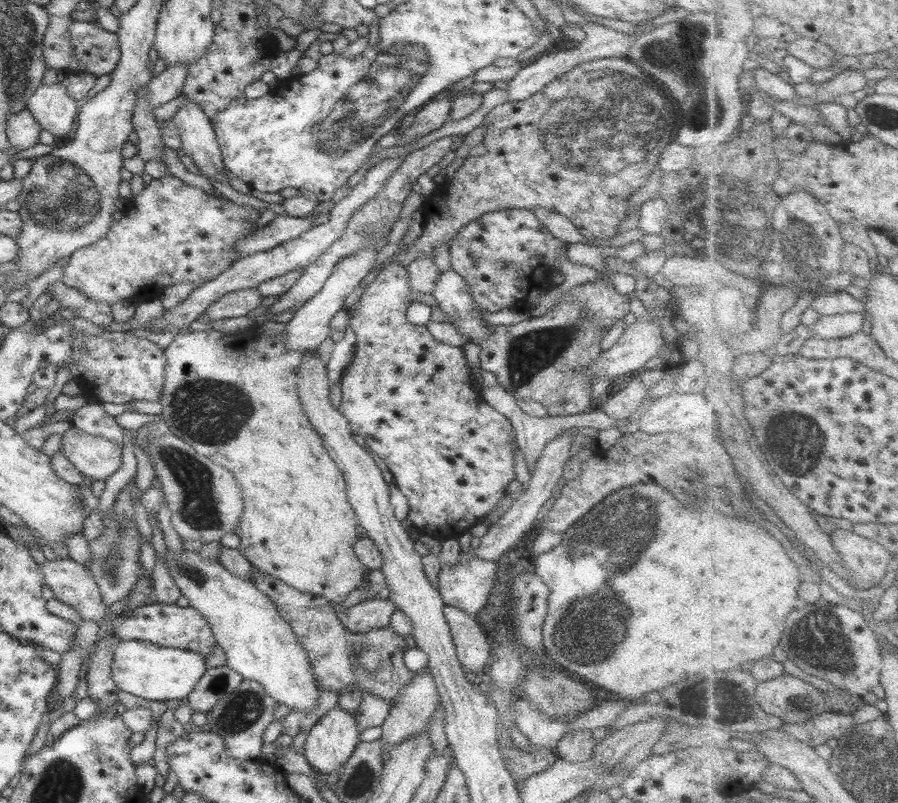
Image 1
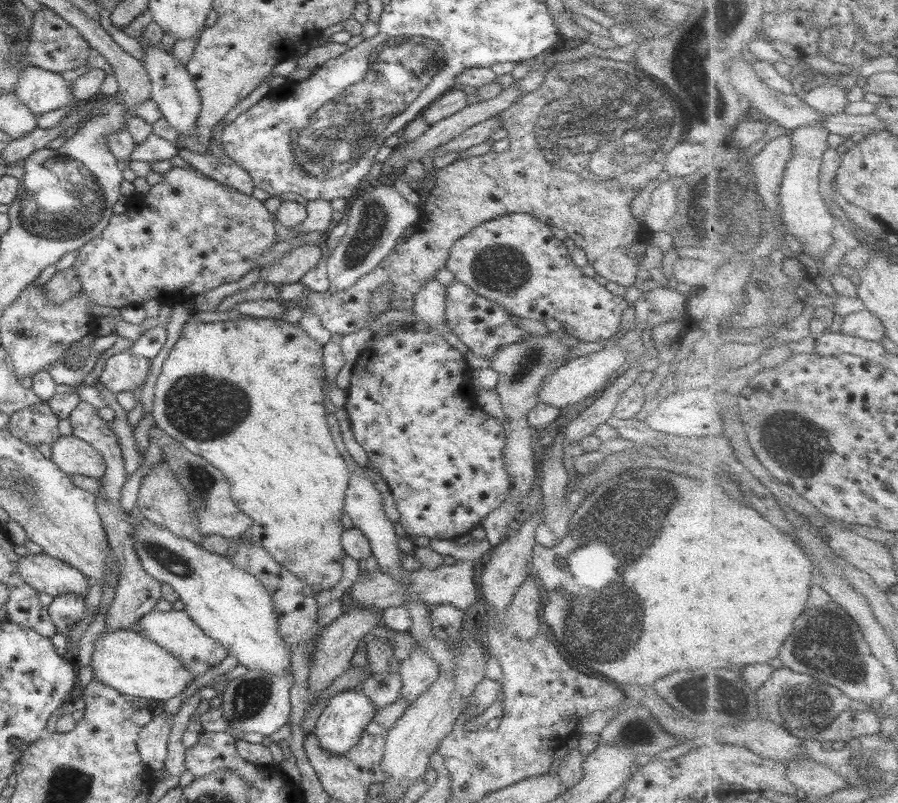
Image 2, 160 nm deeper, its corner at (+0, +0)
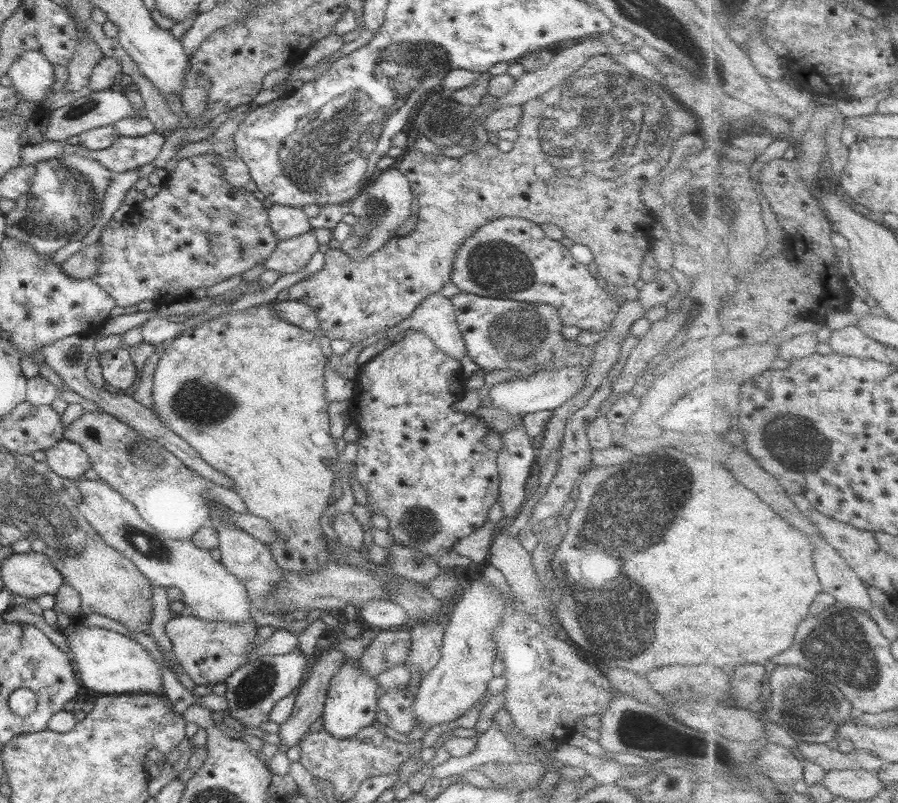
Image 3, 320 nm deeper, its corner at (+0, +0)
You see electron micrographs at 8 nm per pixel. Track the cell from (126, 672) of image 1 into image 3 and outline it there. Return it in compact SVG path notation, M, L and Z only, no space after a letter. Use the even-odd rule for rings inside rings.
M73 622L63 633L70 647L76 676L85 688L101 695L146 693L162 696L164 690L160 667L136 640L106 628Z

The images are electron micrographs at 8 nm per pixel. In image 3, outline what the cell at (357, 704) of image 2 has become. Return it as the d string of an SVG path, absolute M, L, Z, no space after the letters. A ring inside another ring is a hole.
M345 660L330 679L325 705L324 724L332 736L343 739L354 736L361 728L372 725L378 712L378 697L382 687L372 675L365 673L358 660Z

